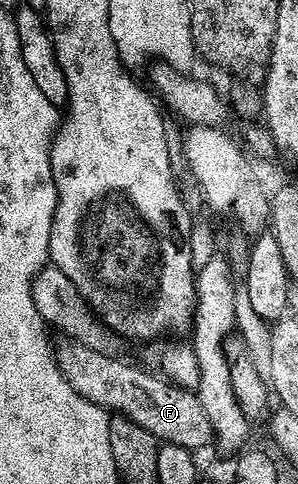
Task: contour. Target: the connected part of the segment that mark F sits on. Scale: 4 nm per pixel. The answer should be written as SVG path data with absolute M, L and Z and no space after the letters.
M66 342L63 348L57 349L56 355L58 369L81 396L99 404L103 410L132 418L132 422L144 426L144 430L151 432L159 442L179 444L191 450L212 444L212 422L208 420L197 391L180 388L157 371L145 372L138 364L113 360L113 355L97 352L77 342Z

